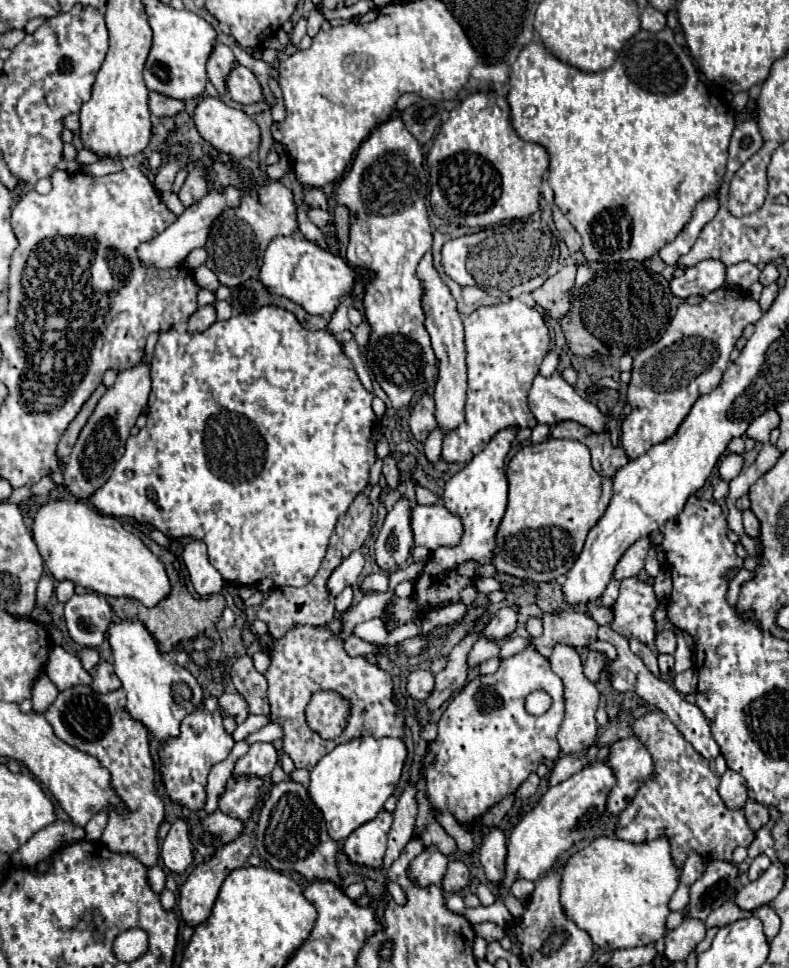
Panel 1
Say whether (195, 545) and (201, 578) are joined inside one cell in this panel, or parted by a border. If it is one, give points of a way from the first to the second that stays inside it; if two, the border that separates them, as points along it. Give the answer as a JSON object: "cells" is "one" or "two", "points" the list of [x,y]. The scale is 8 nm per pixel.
{"cells":"one","points":[[199,576]]}

